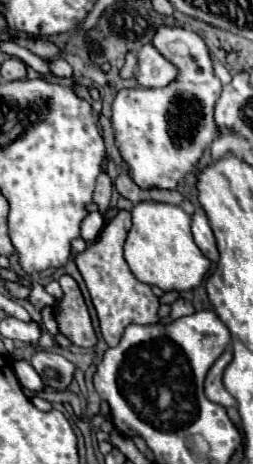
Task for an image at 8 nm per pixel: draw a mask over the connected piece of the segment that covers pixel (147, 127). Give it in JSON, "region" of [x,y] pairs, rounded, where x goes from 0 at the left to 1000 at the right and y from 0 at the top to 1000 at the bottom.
{"region":[[[636,58],[605,80],[613,106],[700,144],[700,166],[605,205],[542,205],[526,192],[478,192],[439,226],[439,274],[455,313],[510,360],[510,377],[557,407],[692,407],[731,377],[771,364],[802,325],[905,278],[858,274],[842,231],[874,200],[874,175],[850,166],[826,106],[802,84],[715,58]]]}

